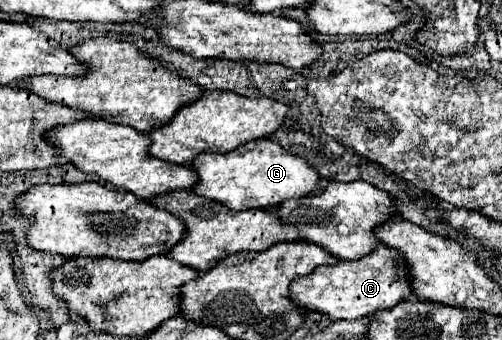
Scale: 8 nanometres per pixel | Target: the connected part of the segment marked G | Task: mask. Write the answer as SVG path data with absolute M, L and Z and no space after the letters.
M256 139L224 155L204 153L198 155L190 165L200 179L194 187L194 193L220 201L234 211L276 207L282 205L286 199L316 195L324 189L322 177L316 167L306 163L302 157L282 149L282 145L272 139Z

